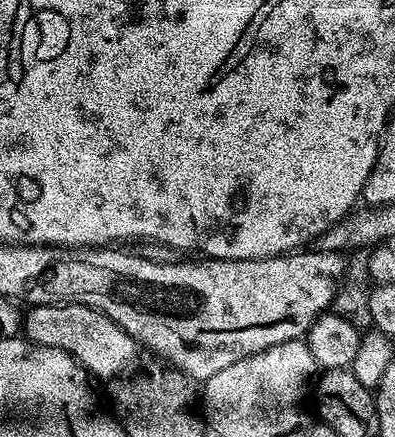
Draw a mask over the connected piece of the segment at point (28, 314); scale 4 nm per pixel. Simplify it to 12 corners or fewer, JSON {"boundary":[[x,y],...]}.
{"boundary":[[74,302],[30,305],[23,334],[113,380],[139,353],[115,320]]}

